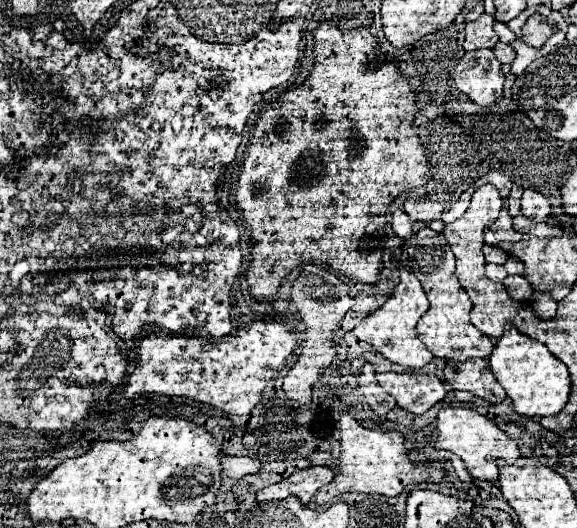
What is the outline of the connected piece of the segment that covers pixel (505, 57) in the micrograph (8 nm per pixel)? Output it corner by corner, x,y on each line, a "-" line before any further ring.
497,43
495,49
493,49
493,53
497,55
497,59
499,59
501,63
513,63
513,61
515,61
515,51
513,51
513,47
507,45
507,43

